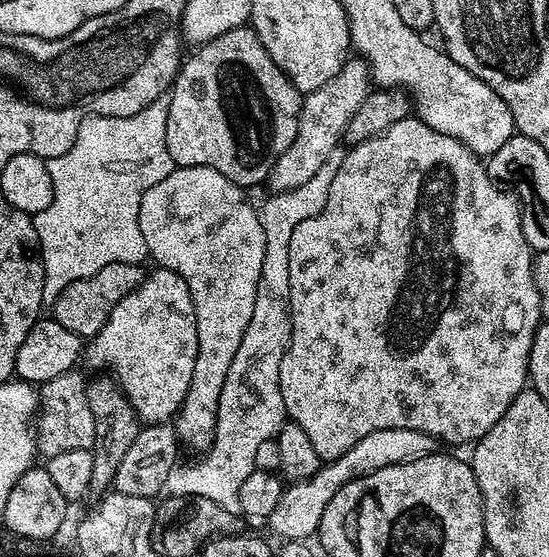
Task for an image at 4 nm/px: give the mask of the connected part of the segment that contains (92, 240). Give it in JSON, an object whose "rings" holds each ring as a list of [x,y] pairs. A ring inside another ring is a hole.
{"rings":[[[163,97],[140,109],[140,113],[132,113],[132,117],[89,115],[80,121],[80,129],[75,131],[68,153],[46,159],[54,190],[52,205],[33,216],[44,265],[44,300],[52,301],[65,287],[72,285],[72,281],[100,273],[104,265],[147,262],[144,233],[140,233],[140,205],[144,193],[148,193],[152,185],[160,185],[175,169],[166,140],[169,108],[169,98]]]}

